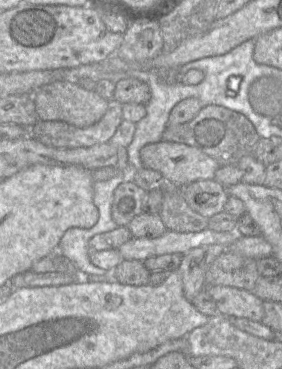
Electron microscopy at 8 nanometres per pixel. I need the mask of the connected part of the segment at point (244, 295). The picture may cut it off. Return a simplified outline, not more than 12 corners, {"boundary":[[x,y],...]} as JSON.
{"boundary":[[209,286],[217,313],[261,322],[263,300],[252,291]]}

